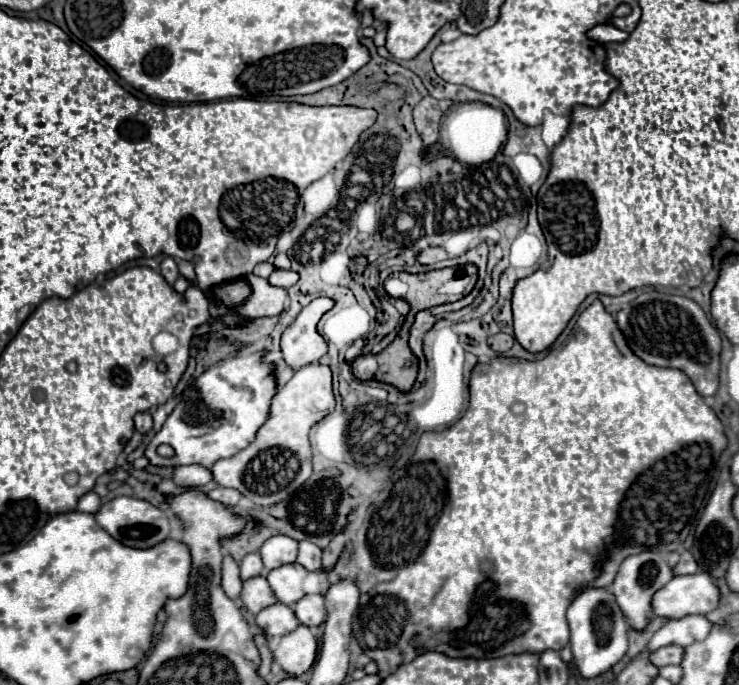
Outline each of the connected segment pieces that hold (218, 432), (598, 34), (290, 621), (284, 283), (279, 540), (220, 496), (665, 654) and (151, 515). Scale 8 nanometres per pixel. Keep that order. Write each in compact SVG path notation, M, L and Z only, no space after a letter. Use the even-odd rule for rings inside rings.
M254 351L244 357L230 357L224 365L210 365L198 375L188 391L182 393L182 399L166 419L164 427L146 447L146 457L152 465L204 465L212 467L218 459L226 459L246 449L254 439L258 429L270 417L270 401L276 395L274 381L276 365L266 361L266 351ZM168 443L174 449L174 457L160 457L158 445Z
M604 25L604 27L594 27L592 31L588 31L588 37L598 43L624 43L628 39L628 33L616 27Z
M274 603L272 607L260 611L256 615L256 623L268 637L282 637L300 625L292 607L282 603Z
M288 269L288 271L274 271L272 275L270 275L270 283L272 285L278 285L278 287L292 287L292 285L296 285L298 283L298 279L300 279L300 275L296 273L296 271L292 271L292 269Z
M276 535L276 537L270 537L262 545L260 555L262 555L266 571L272 571L276 567L282 567L282 565L296 561L298 543L294 539L288 539L286 535Z
M218 487L214 491L208 491L208 497L212 497L214 501L220 501L228 507L236 507L238 501L242 499L242 493L236 489L226 489L226 487Z
M668 645L668 647L660 647L656 653L652 653L652 663L656 667L664 667L664 665L680 665L684 659L684 647L680 645Z
M116 497L116 499L104 503L94 517L96 517L98 525L110 537L114 537L116 541L120 541L126 547L150 549L170 537L170 519L168 519L166 511L162 511L146 501L140 501L136 497Z

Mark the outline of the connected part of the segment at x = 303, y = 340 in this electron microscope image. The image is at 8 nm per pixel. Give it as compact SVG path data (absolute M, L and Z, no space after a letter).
M318 297L308 303L296 321L282 333L282 353L292 369L314 363L326 355L328 343L318 333L318 321L336 305L330 297Z

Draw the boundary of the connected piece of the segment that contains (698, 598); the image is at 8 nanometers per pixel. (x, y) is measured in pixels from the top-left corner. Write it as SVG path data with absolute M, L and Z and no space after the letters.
M708 571L678 575L654 595L658 617L680 619L684 615L708 615L720 605L720 589Z

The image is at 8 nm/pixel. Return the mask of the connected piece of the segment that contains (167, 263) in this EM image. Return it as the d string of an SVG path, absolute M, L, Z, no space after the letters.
M164 257L164 261L160 263L160 273L170 285L174 285L174 281L178 279L178 267L176 267L172 257Z

